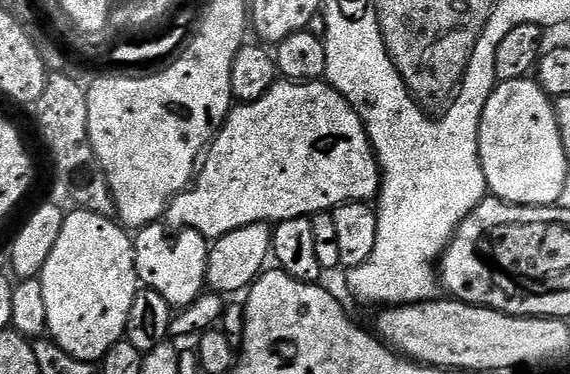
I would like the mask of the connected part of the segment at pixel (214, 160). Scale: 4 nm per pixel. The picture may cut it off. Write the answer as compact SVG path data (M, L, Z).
M279 80L265 96L236 105L227 115L191 185L174 198L165 218L172 231L196 230L201 237L214 240L249 224L311 218L346 202L367 202L378 195L379 179L379 162L359 114L330 84Z

